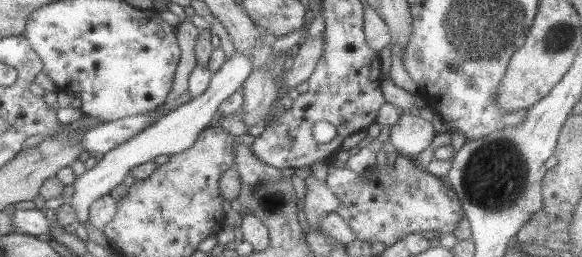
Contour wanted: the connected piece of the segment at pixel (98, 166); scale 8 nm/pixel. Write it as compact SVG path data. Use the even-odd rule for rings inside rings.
M235 52L221 65L218 71L212 73L207 88L195 98L183 103L174 110L167 111L157 120L134 134L129 140L122 142L119 146L112 148L109 152L100 156L98 161L90 168L76 177L72 185L73 194L69 203L74 208L77 222L83 223L88 220L88 208L92 202L109 195L117 185L122 184L125 175L138 164L153 161L161 154L171 155L189 148L196 141L207 126L214 124L218 119L218 106L228 96L241 89L243 81L251 74L251 61L247 55Z

